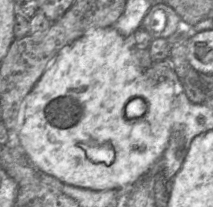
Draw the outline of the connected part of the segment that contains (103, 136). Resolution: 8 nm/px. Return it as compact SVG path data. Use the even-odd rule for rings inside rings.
M113 26L98 28L63 47L52 59L22 101L17 135L30 163L40 172L79 188L118 190L136 184L164 154L171 136L173 102L177 96L173 81L166 79L151 84L146 79L120 32Z

